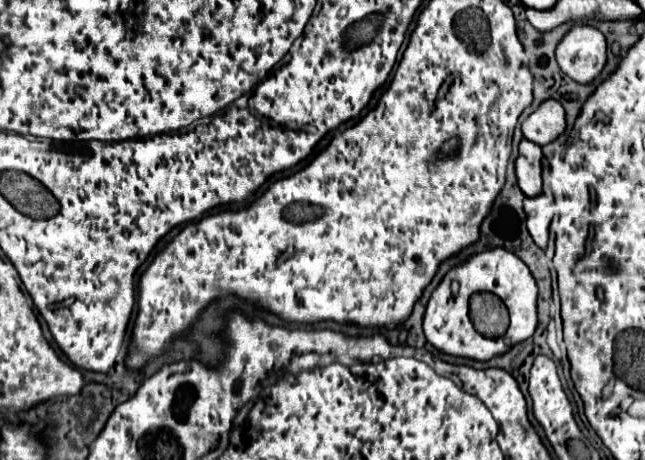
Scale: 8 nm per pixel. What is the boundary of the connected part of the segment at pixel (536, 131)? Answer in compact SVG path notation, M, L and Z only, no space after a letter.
M545 100L525 122L523 134L527 140L545 146L565 132L565 110L555 100Z

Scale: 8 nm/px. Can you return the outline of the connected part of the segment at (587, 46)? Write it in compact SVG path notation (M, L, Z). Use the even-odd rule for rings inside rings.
M573 26L557 46L557 62L575 82L593 82L607 62L605 36L593 26Z

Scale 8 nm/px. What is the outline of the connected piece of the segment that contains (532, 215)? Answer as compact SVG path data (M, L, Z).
M545 194L537 198L525 198L525 214L527 214L527 230L539 248L547 248L549 240L549 224L553 218L551 202Z

